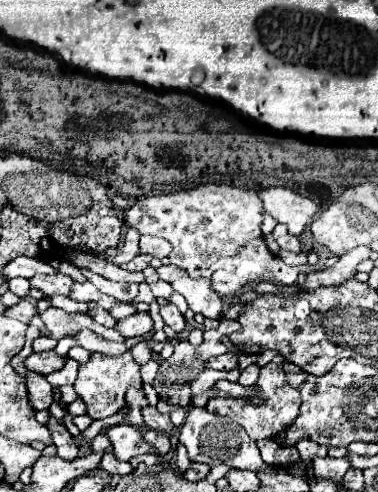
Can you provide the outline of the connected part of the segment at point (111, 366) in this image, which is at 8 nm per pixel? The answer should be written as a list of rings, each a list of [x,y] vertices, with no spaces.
[[[124,352],[122,356],[100,356],[100,354],[90,354],[90,360],[86,364],[80,364],[78,368],[78,378],[74,382],[74,390],[78,392],[78,396],[84,400],[86,408],[88,408],[88,416],[92,420],[104,420],[116,412],[120,412],[124,408],[124,396],[126,390],[134,386],[134,388],[142,388],[142,378],[140,378],[140,366],[134,362],[130,352]]]

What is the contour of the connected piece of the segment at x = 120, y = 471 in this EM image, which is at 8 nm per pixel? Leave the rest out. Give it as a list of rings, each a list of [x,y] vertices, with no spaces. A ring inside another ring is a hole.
[[[104,452],[100,466],[102,466],[110,476],[116,476],[116,474],[118,474],[118,476],[124,476],[124,474],[130,474],[130,472],[134,470],[128,462],[116,460],[116,456],[112,456],[112,452]]]

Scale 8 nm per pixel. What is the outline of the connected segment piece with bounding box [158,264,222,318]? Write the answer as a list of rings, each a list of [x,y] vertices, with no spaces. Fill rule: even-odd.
[[[174,264],[158,268],[158,274],[160,274],[160,280],[168,282],[174,292],[186,298],[192,312],[202,314],[206,318],[222,316],[222,298],[210,288],[210,280],[190,278],[188,272],[184,272]]]

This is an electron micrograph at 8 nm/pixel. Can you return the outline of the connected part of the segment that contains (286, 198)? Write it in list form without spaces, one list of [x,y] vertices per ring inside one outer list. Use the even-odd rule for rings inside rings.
[[[266,188],[260,190],[264,210],[278,222],[288,226],[292,236],[298,236],[308,220],[318,212],[318,204],[290,188]]]

